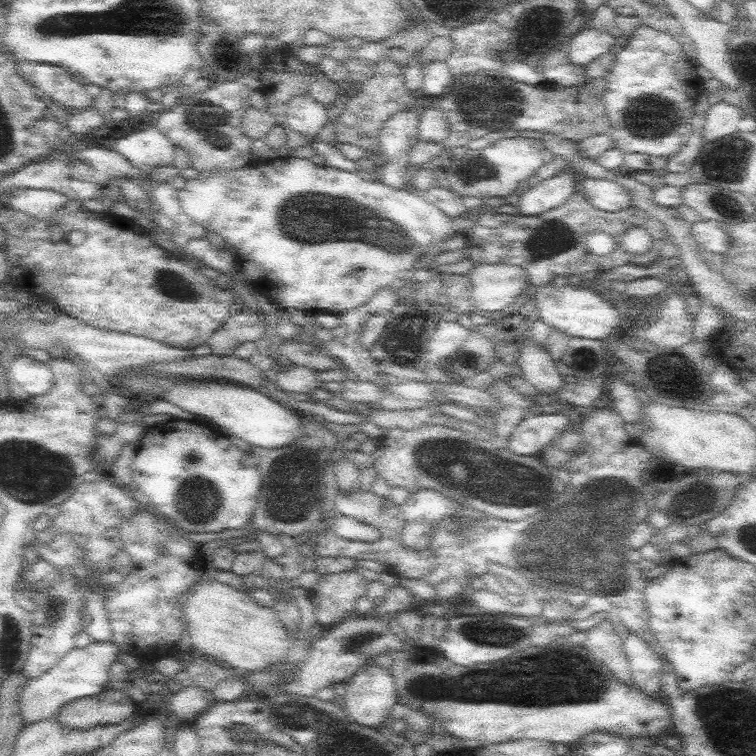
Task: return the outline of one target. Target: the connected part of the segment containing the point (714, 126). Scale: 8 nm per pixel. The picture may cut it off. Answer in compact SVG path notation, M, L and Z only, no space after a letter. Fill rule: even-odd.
M719 101L711 105L705 115L705 126L702 130L704 143L712 142L726 135L740 130L740 120L742 120L742 108L734 104L726 104Z

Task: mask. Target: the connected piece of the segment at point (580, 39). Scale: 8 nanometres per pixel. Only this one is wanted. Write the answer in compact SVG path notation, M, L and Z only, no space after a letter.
M582 30L564 44L572 64L586 66L598 56L611 52L615 47L615 38L600 30Z

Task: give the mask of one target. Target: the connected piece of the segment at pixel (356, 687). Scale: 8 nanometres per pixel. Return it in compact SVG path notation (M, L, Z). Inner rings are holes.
M370 661L348 680L345 698L341 703L352 721L376 729L391 716L390 711L396 705L397 698L396 677L392 676L391 668L383 668Z

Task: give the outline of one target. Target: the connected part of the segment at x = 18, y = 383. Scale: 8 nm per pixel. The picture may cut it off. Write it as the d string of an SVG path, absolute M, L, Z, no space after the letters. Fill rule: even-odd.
M17 353L18 356L11 364L7 365L7 373L14 383L19 395L24 397L36 397L47 394L55 384L55 379L49 364L39 362L26 354Z

